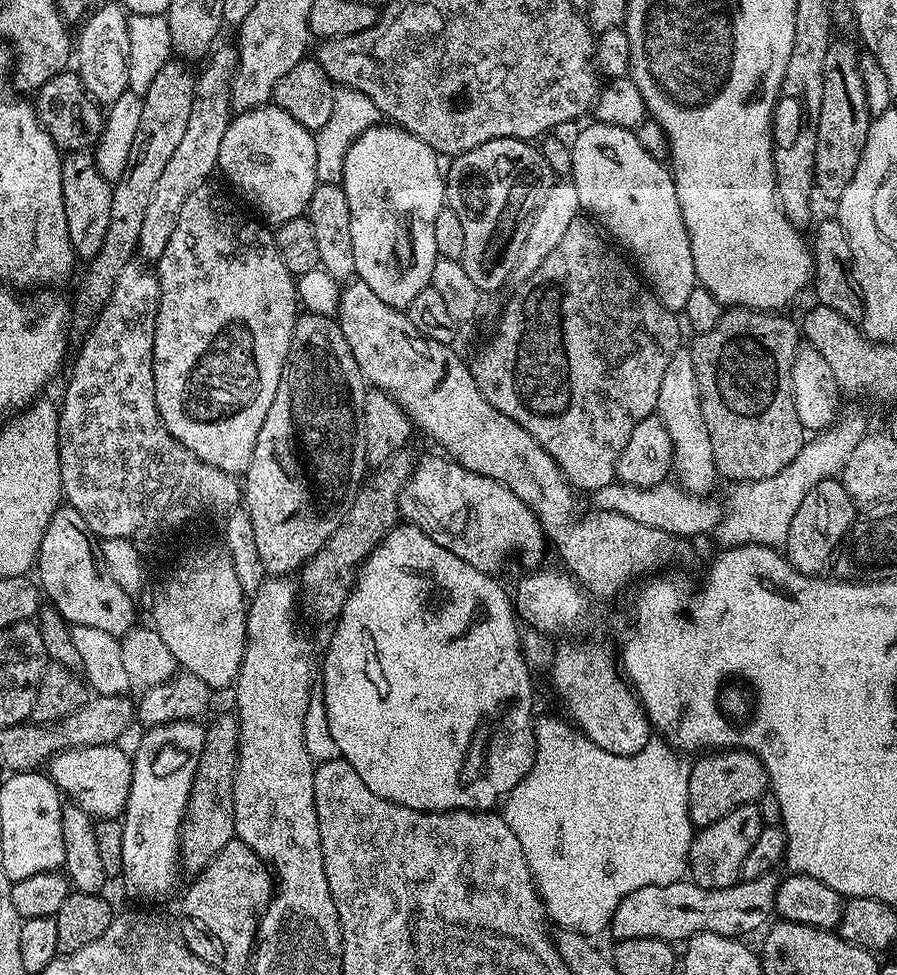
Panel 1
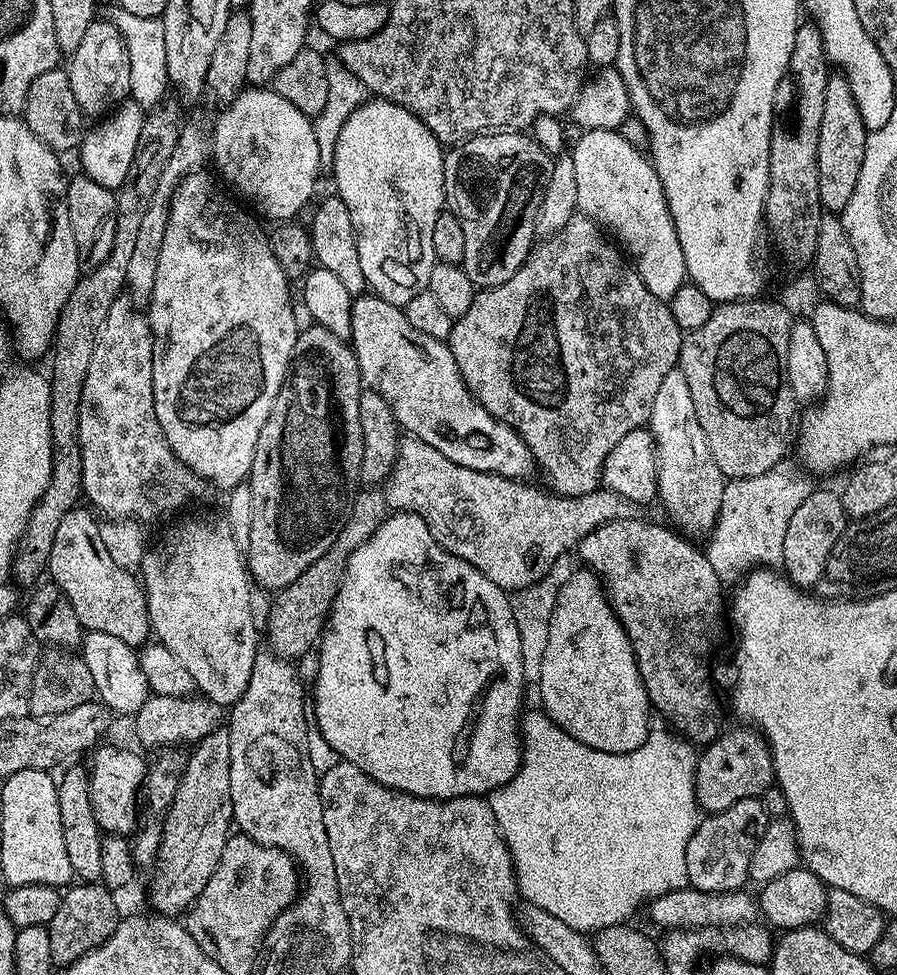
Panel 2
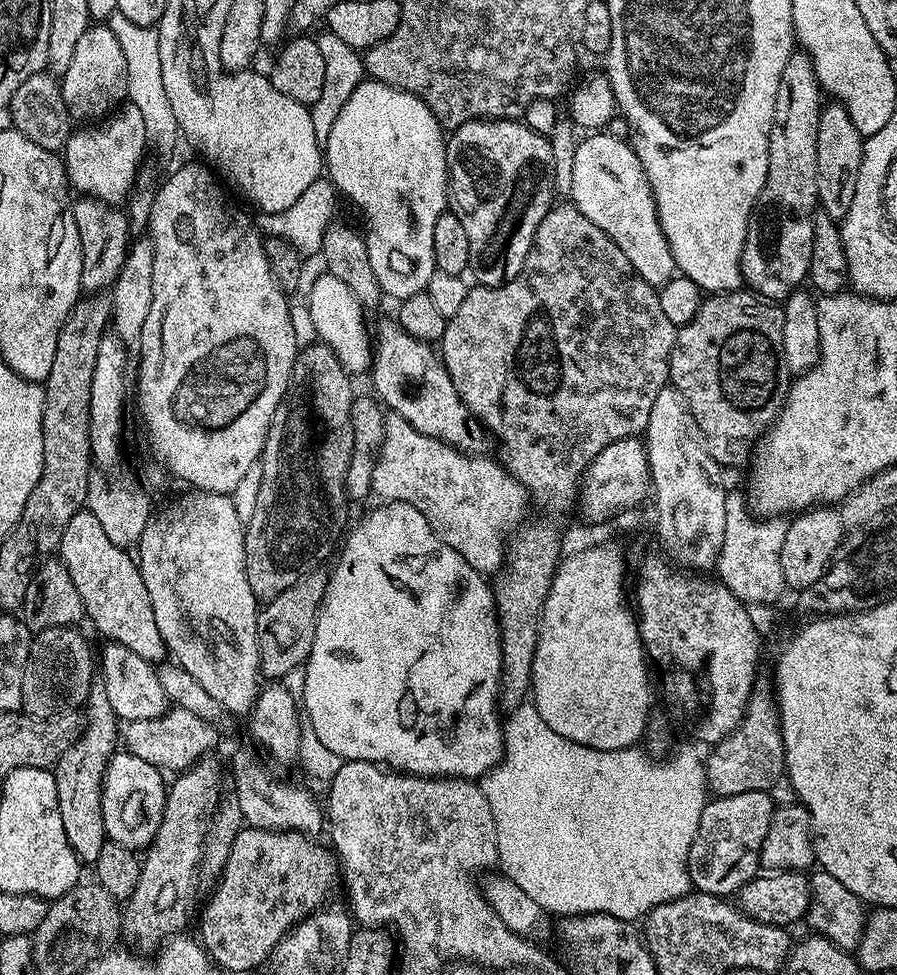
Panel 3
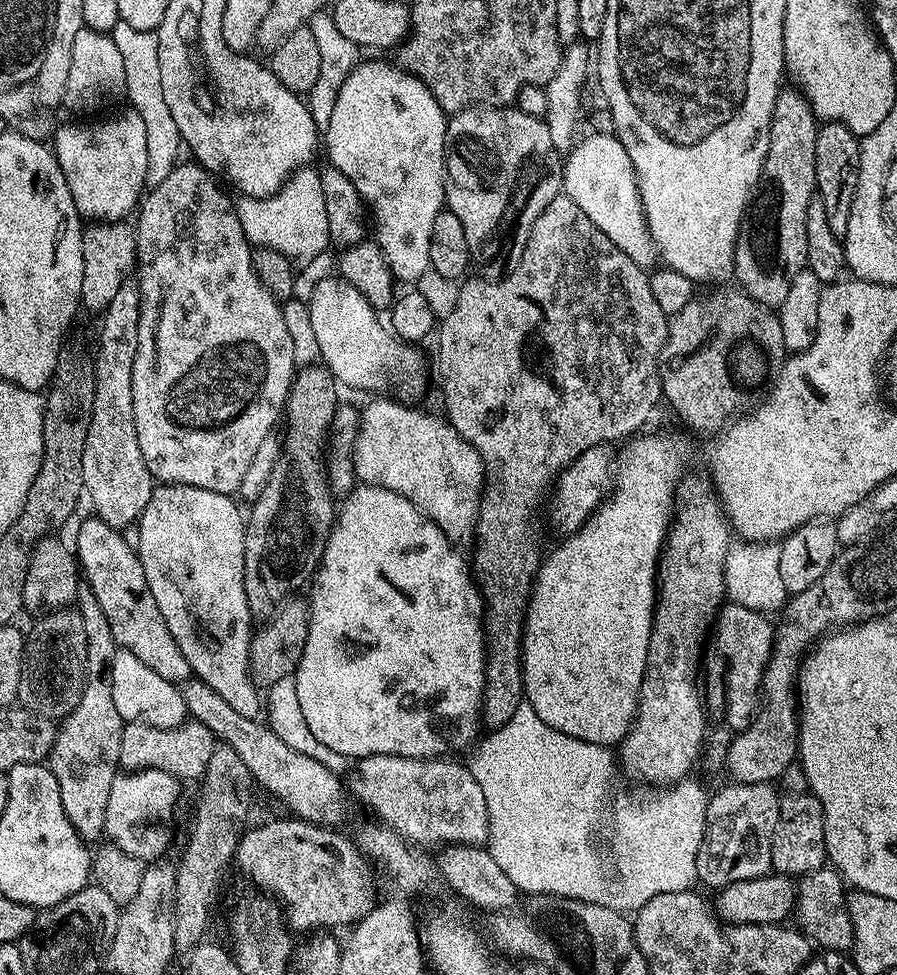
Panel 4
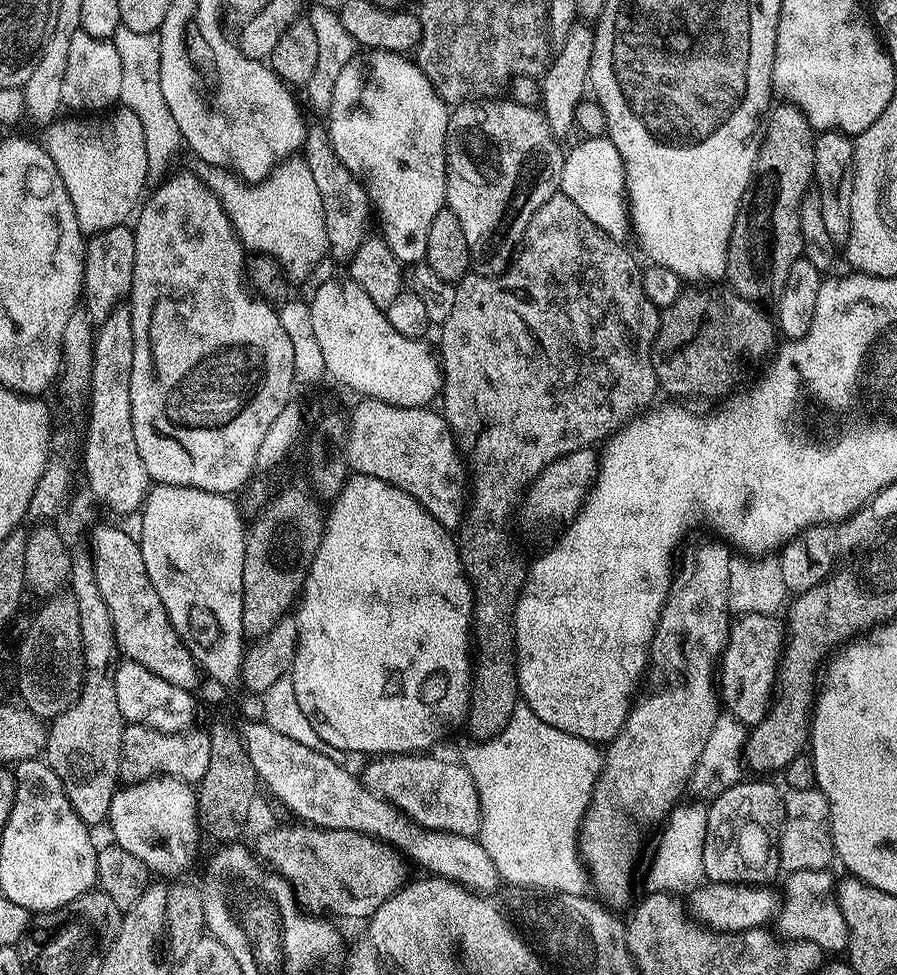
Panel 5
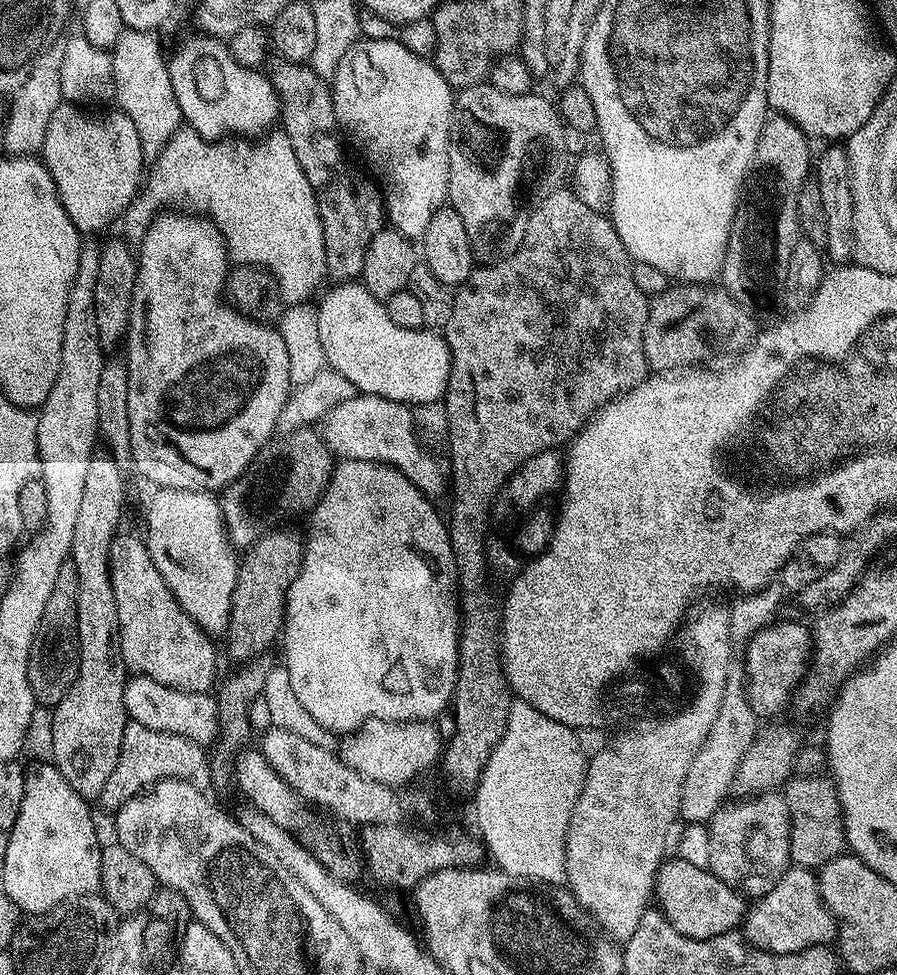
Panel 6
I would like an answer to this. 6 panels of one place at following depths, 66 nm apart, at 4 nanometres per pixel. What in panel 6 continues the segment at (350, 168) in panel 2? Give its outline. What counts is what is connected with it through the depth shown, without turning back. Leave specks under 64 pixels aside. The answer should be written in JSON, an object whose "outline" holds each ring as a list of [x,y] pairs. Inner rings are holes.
{"outline":[[[394,38],[357,39],[338,64],[330,87],[336,123],[347,135],[349,132],[356,139],[361,154],[372,163],[371,171],[382,185],[387,223],[403,236],[423,237],[426,226],[430,226],[430,218],[438,208],[445,207],[448,198],[448,142],[452,134],[454,89],[446,82],[446,78],[442,78],[431,59],[414,54]]]}

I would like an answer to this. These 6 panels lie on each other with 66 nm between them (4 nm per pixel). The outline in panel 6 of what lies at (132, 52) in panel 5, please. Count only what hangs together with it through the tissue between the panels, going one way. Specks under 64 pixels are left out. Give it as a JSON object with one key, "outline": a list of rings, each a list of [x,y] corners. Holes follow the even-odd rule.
{"outline":[[[125,28],[118,42],[110,49],[114,66],[114,104],[119,111],[134,122],[138,130],[138,142],[142,142],[145,161],[151,162],[170,142],[170,138],[182,126],[180,107],[170,86],[166,50],[160,46],[159,31],[134,30]]]}

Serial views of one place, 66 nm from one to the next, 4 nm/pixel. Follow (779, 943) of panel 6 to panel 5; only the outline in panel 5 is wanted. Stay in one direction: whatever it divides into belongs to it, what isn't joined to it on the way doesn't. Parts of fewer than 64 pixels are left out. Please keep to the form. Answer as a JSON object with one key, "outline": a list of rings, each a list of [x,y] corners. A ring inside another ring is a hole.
{"outline":[[[798,870],[797,872],[787,873],[786,879],[788,881],[784,884],[784,896],[782,892],[782,899],[778,904],[778,911],[774,916],[774,925],[776,924],[775,931],[779,933],[785,940],[805,940],[806,942],[814,942],[814,946],[818,946],[826,954],[832,954],[832,952],[843,953],[848,946],[848,927],[846,926],[846,918],[842,918],[842,910],[838,906],[836,901],[836,894],[834,891],[834,879],[832,880],[831,871],[825,870],[819,872],[818,870]]]}

